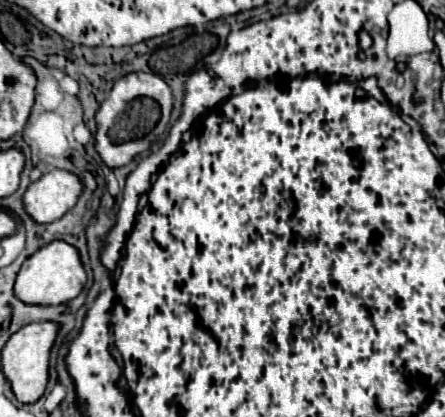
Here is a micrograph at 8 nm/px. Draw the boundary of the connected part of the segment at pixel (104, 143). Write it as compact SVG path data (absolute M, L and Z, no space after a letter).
M128 73L118 79L108 99L98 109L96 149L108 167L128 165L136 155L150 149L150 145L166 131L174 107L174 95L168 83L154 73Z

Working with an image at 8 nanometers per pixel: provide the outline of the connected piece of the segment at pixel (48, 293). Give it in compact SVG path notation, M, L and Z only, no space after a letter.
M56 239L48 243L46 247L38 249L32 257L28 257L16 277L14 293L24 301L24 303L36 303L36 305L60 305L68 303L74 299L86 285L86 269L82 265L80 253L74 245Z

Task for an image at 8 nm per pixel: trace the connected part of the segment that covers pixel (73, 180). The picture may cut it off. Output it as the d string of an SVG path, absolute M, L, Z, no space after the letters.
M50 169L24 193L24 207L38 223L52 223L70 211L84 185L78 175L64 169Z

